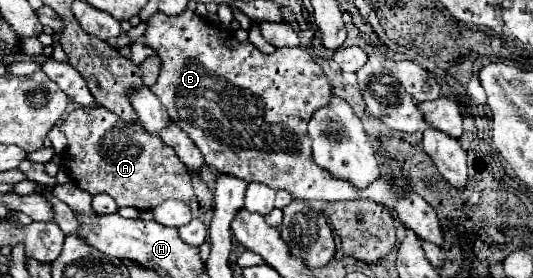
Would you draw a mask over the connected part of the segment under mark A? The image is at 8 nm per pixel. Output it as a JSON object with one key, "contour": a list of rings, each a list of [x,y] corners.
{"contour":[[[100,106],[78,108],[68,114],[68,118],[62,122],[60,130],[68,138],[68,148],[62,154],[64,168],[68,170],[70,180],[92,196],[110,194],[118,206],[154,210],[160,202],[164,202],[168,198],[188,202],[194,194],[192,180],[190,180],[186,166],[180,162],[180,158],[174,154],[174,150],[162,142],[160,136],[154,136],[154,134],[142,130],[142,126],[128,126],[126,122],[122,122],[116,114],[112,114],[106,108],[100,108]]]}

